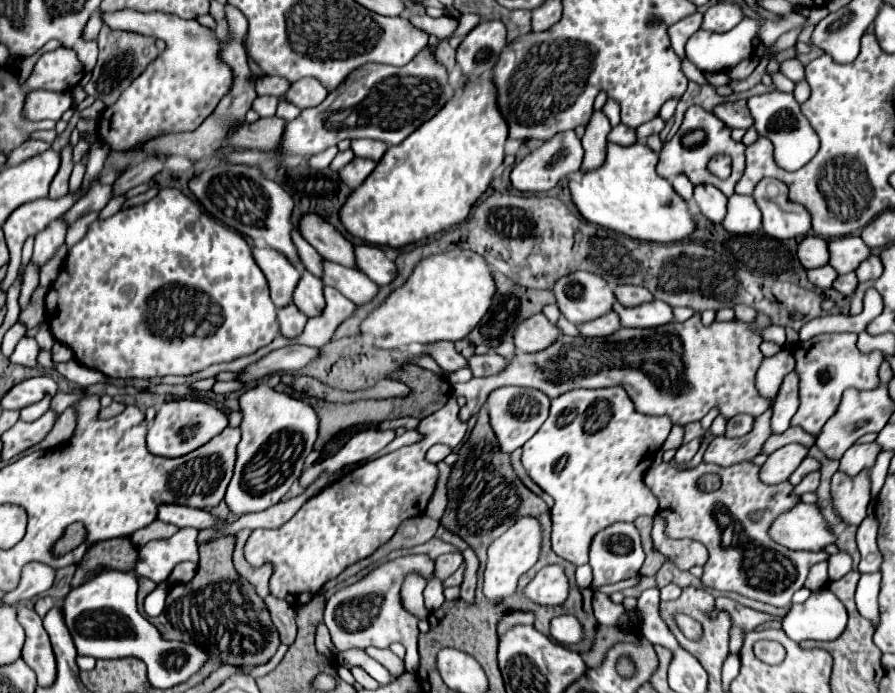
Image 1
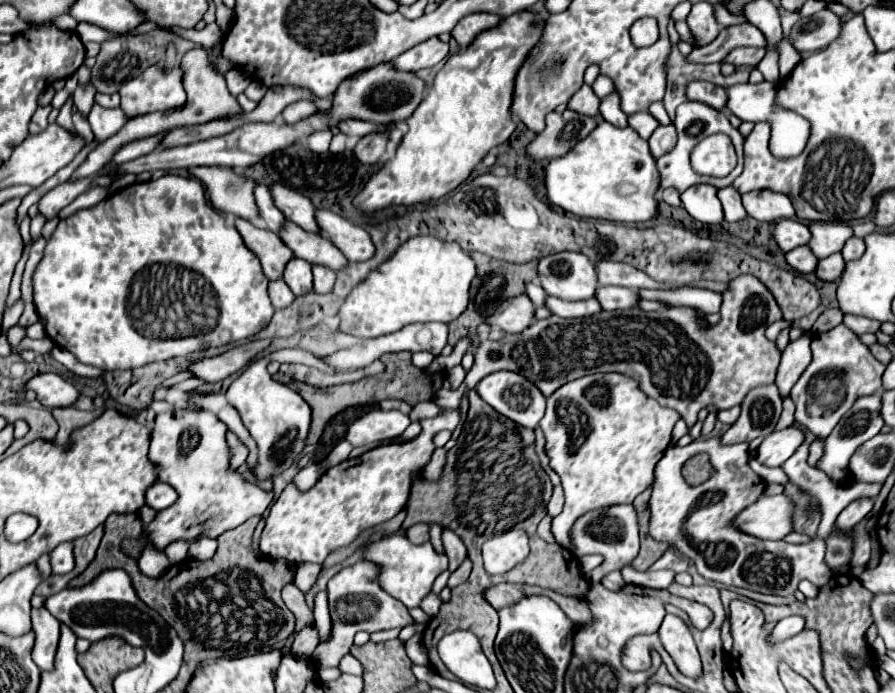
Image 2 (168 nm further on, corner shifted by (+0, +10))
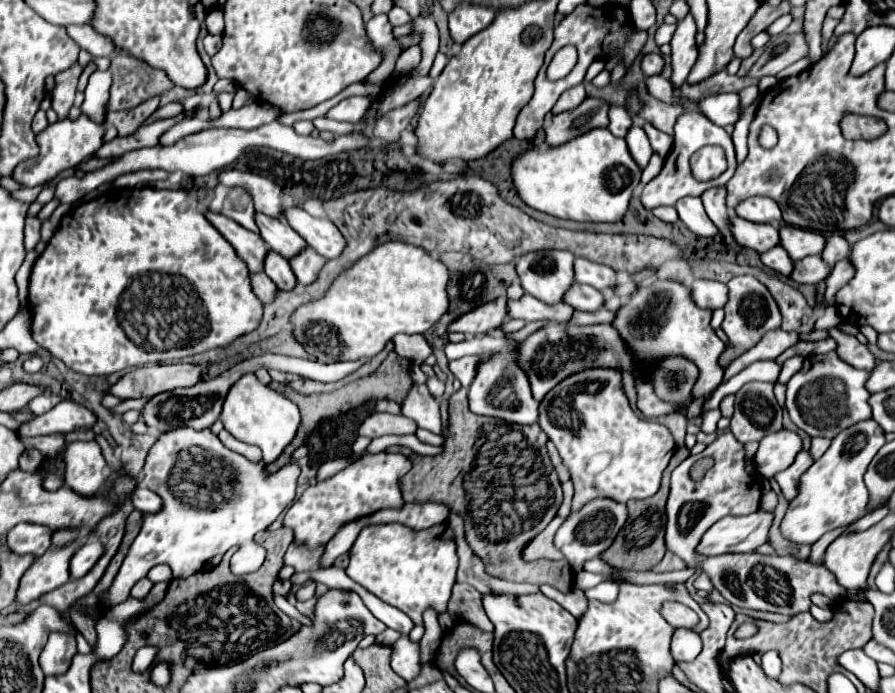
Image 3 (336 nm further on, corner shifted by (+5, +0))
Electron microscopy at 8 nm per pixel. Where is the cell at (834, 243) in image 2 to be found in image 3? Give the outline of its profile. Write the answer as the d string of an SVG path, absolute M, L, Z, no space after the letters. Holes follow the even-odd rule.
M783 224L779 228L779 238L781 238L779 244L787 250L791 260L801 260L811 254L821 254L825 246L825 238L821 234L811 230L801 230L789 224Z

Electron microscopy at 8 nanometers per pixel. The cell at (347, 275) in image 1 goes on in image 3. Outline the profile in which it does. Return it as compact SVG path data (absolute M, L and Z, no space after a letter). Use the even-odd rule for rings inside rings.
M255 212L255 222L259 228L259 236L267 242L267 246L279 252L283 258L291 258L305 248L305 240L291 230L291 226L283 218L269 218L267 214Z

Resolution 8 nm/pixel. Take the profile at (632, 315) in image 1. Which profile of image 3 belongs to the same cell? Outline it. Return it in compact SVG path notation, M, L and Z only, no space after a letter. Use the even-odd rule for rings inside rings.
M573 284L569 292L565 292L563 302L567 302L569 306L583 310L583 312L593 312L597 308L603 306L603 296L599 290L593 290L593 286L581 286L581 284Z

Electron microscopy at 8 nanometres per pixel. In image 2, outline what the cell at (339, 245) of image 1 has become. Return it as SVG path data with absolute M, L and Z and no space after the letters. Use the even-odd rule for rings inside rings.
M274 184L270 190L272 190L276 206L282 210L282 214L290 222L298 224L306 232L320 234L320 228L316 222L316 206L312 204L310 198L306 198L306 196L294 192L290 188L284 188L280 184Z

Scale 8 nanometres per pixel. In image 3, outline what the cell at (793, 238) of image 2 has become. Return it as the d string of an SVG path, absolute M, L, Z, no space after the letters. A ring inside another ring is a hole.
M737 214L729 216L729 230L737 244L751 248L755 252L765 252L779 244L779 232L775 226L749 222Z

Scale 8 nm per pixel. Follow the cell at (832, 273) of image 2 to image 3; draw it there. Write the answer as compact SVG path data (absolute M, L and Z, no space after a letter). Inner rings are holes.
M809 256L801 262L793 262L791 280L797 284L817 284L829 276L829 266L823 262L821 256Z

